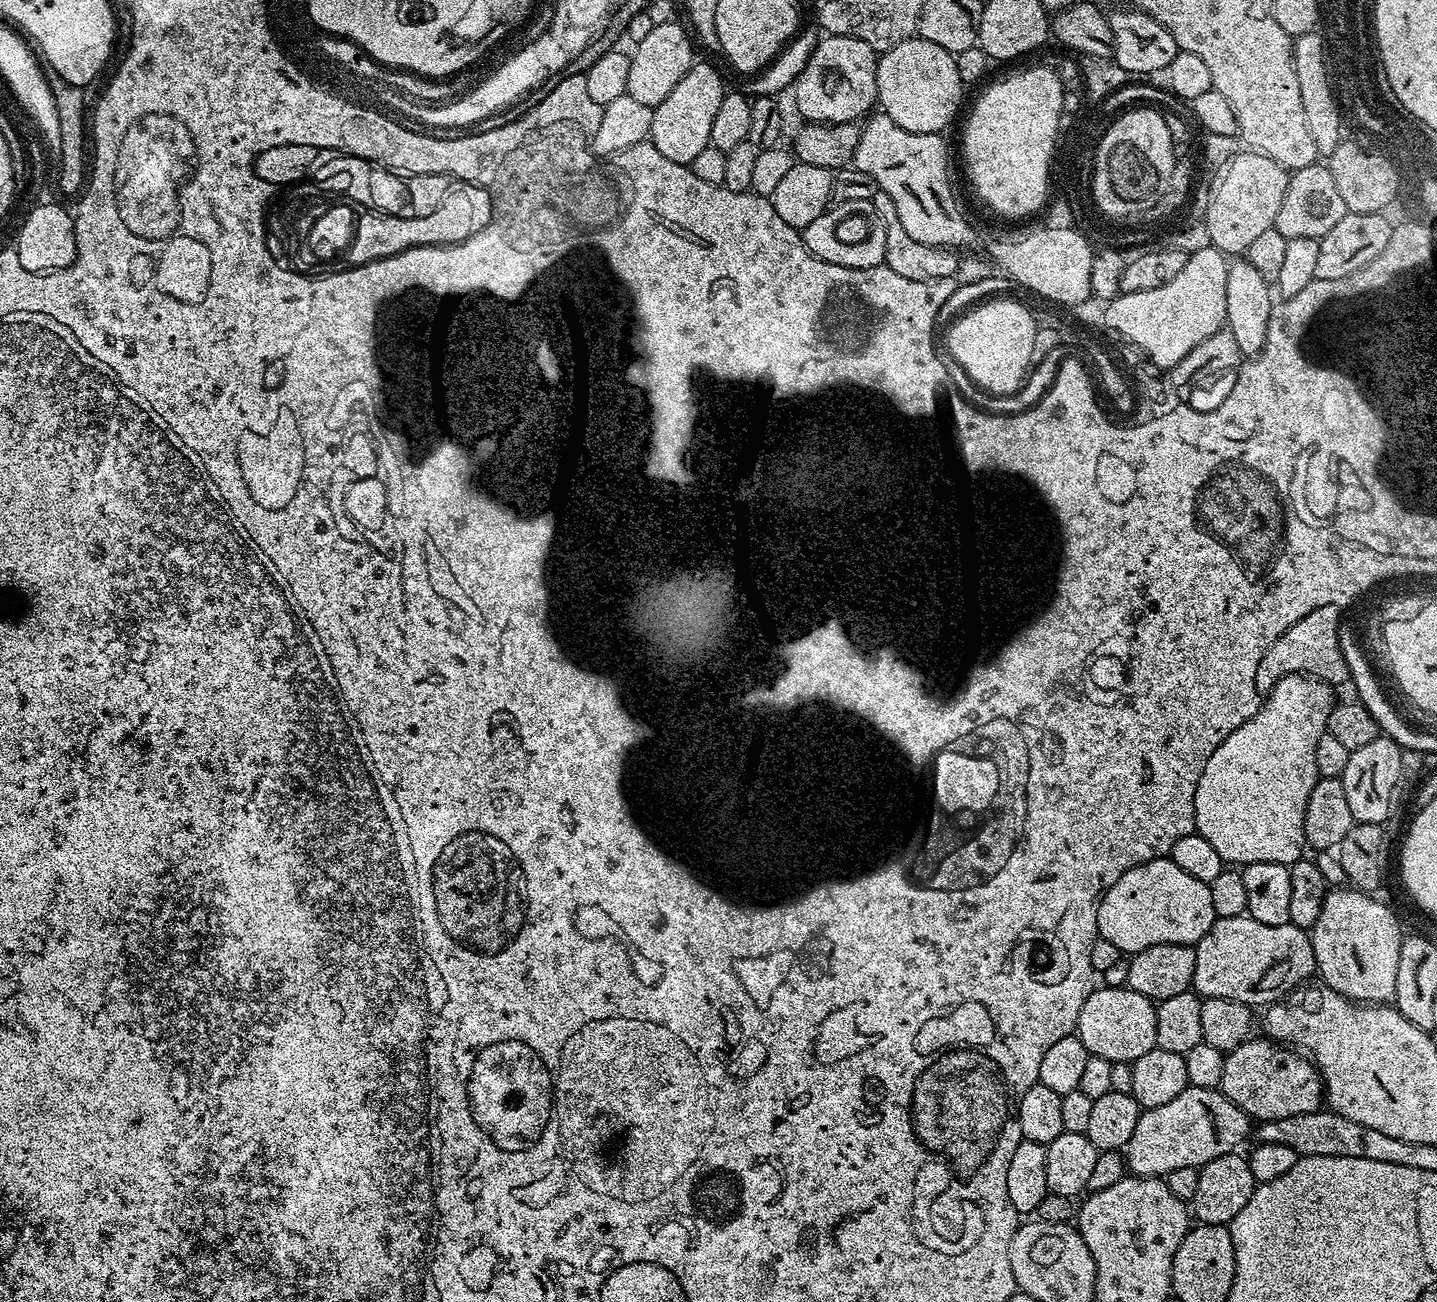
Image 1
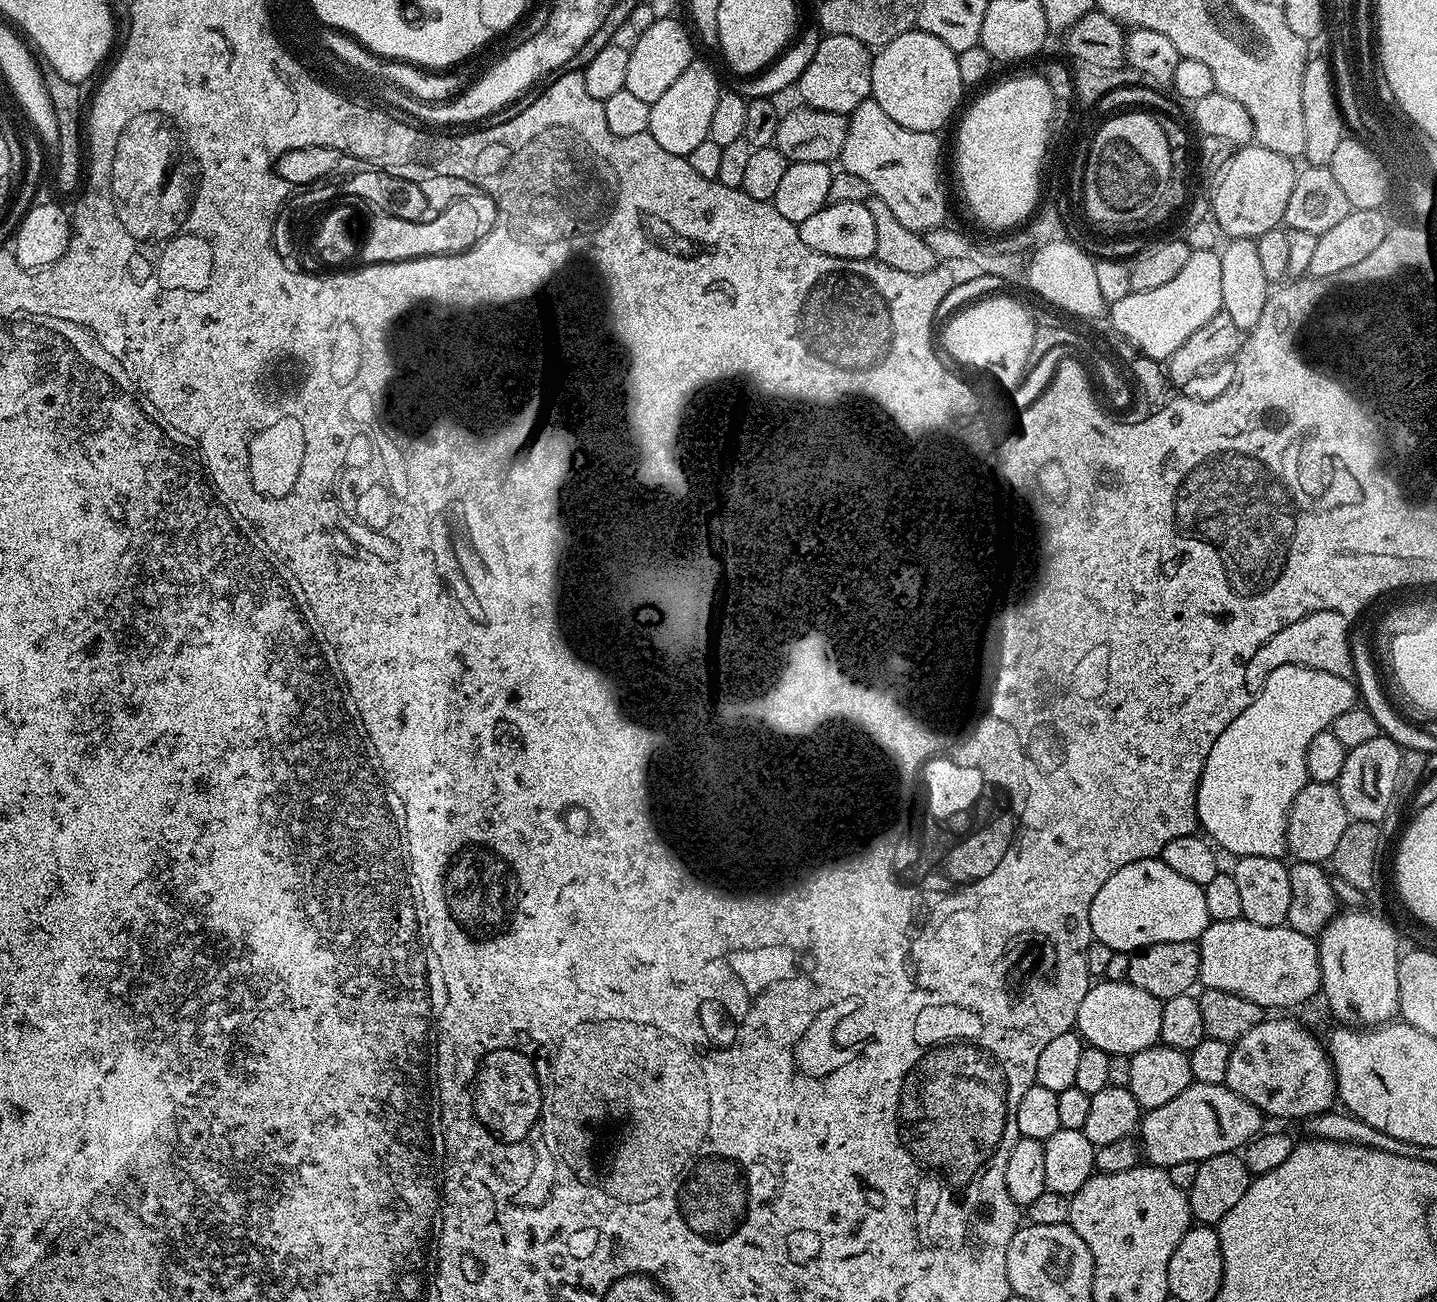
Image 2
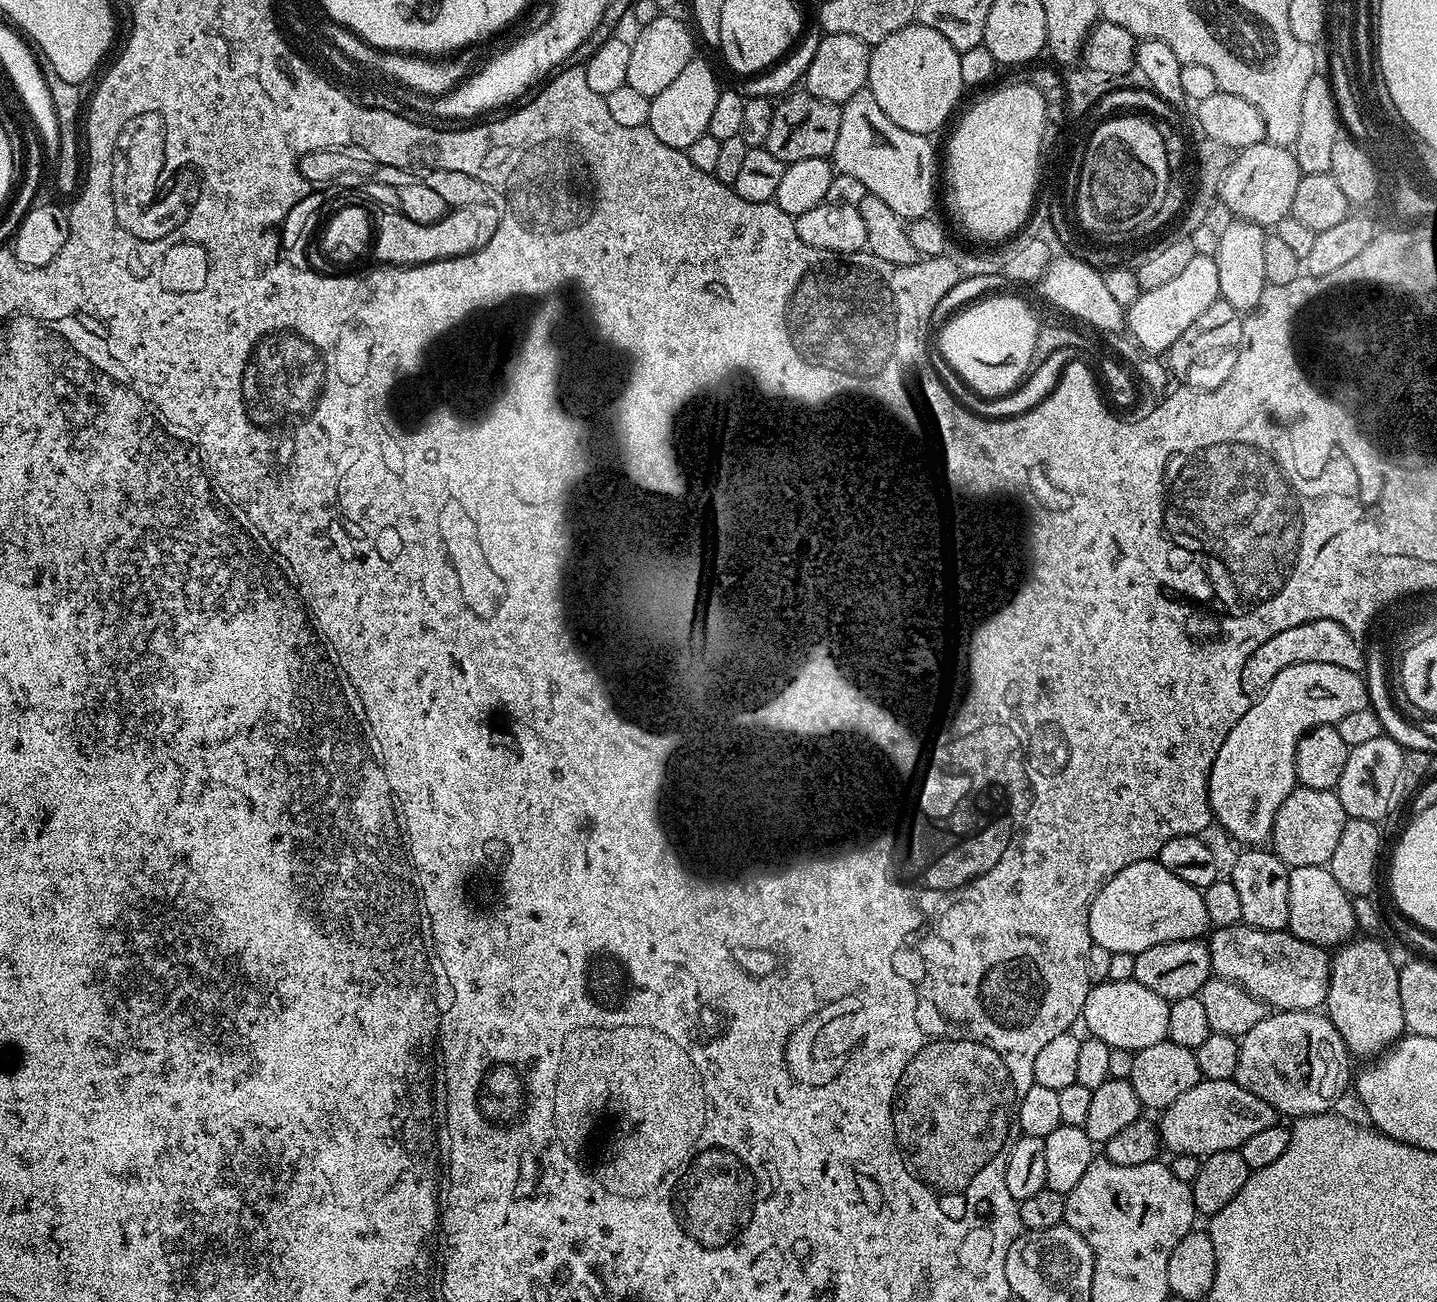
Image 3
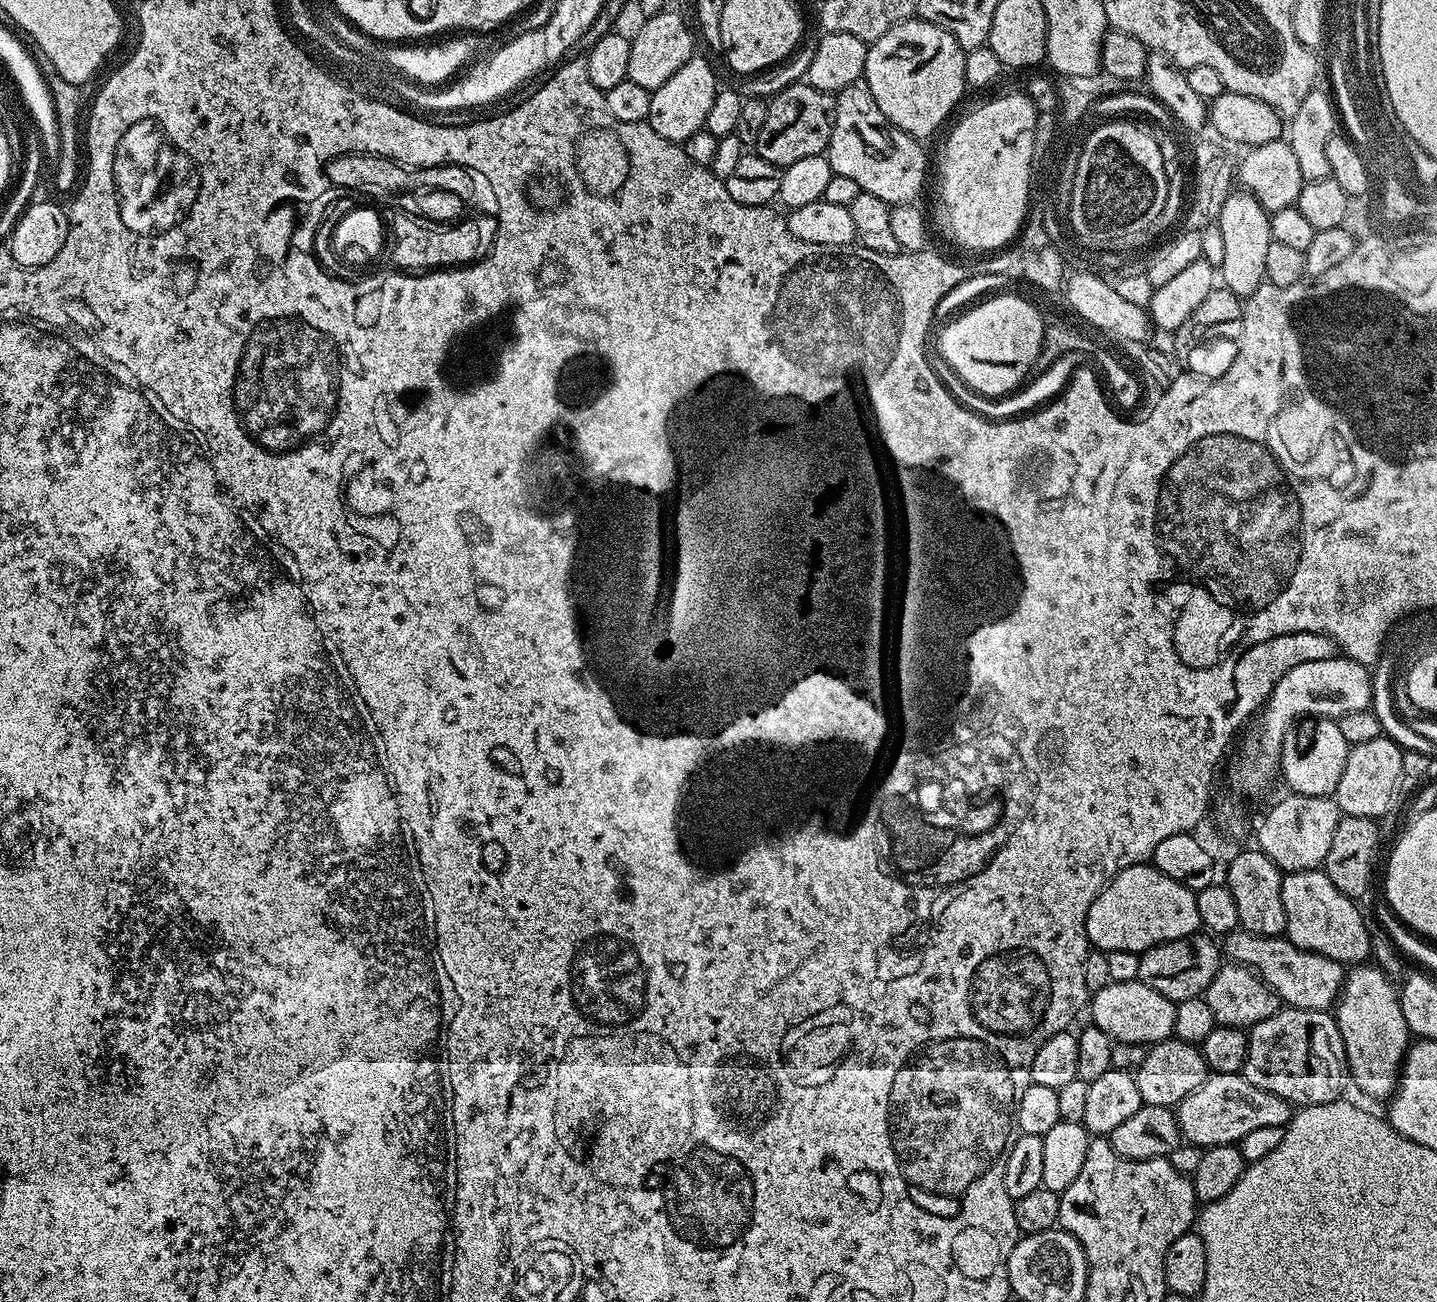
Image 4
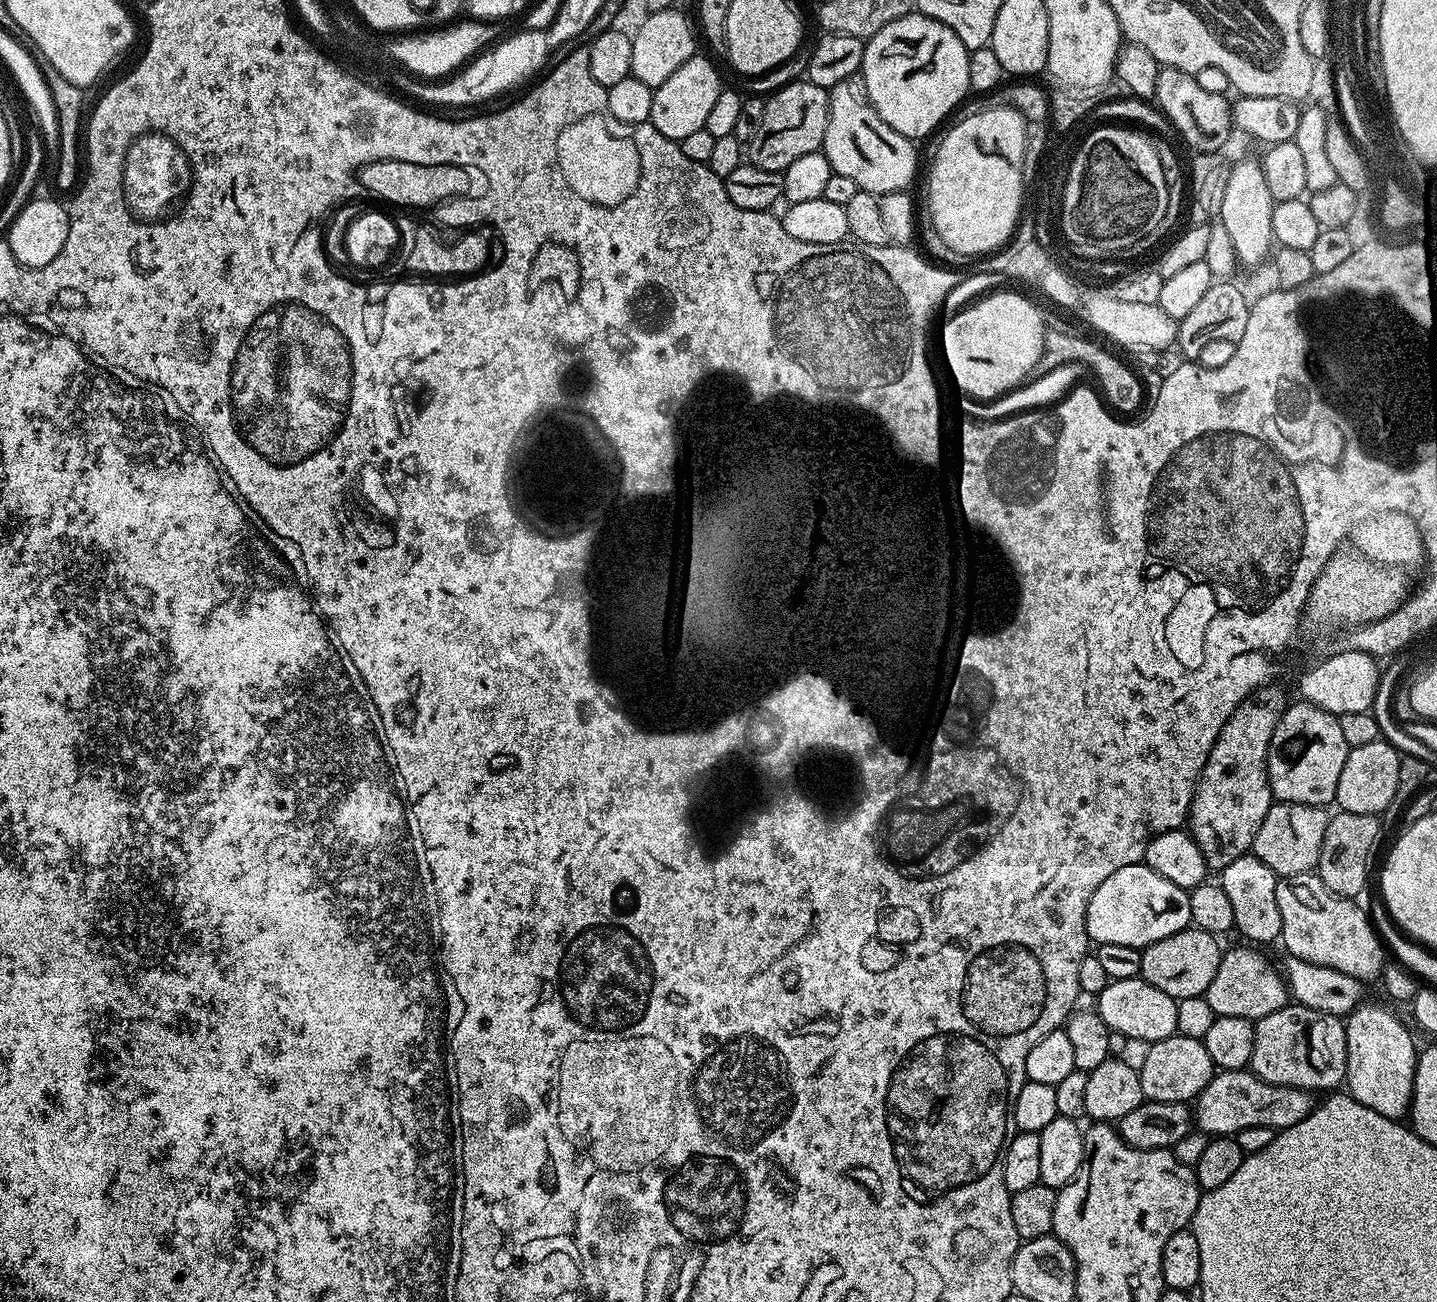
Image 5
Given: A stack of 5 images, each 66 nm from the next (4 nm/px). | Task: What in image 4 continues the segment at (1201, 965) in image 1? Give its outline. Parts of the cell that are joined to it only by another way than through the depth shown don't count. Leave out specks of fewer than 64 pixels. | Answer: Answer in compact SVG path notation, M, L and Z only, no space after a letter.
M1229 932L1222 940L1222 952L1231 963L1251 968L1289 1008L1329 1011L1344 989L1345 965L1317 952L1302 950L1284 936L1256 936L1253 932Z

